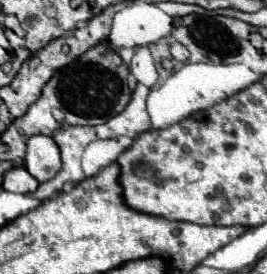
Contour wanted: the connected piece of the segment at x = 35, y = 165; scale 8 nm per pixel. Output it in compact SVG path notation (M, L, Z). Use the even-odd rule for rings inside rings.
M42 134L30 136L24 160L26 160L26 170L38 182L46 182L54 178L62 168L58 144L50 136L42 136Z

